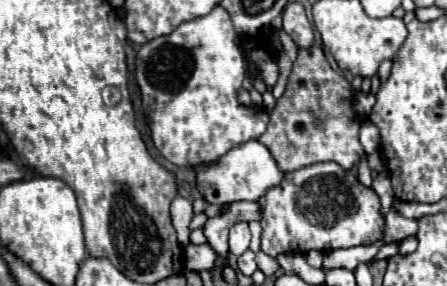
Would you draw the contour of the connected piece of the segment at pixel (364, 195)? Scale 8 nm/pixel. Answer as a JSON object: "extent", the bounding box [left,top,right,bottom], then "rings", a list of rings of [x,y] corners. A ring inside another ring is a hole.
{"extent":[260,163,384,257],"rings":[[[314,163],[314,165],[306,165],[298,171],[292,171],[284,177],[282,185],[270,189],[270,193],[266,193],[266,197],[262,197],[260,201],[262,205],[262,227],[264,227],[264,235],[262,235],[262,251],[268,253],[270,257],[276,257],[280,253],[306,253],[310,249],[316,251],[334,251],[334,249],[344,249],[344,247],[354,247],[354,245],[372,245],[374,241],[384,237],[384,213],[380,211],[380,199],[376,195],[376,191],[372,187],[362,187],[362,183],[356,179],[356,175],[352,171],[344,171],[338,163]]]}

